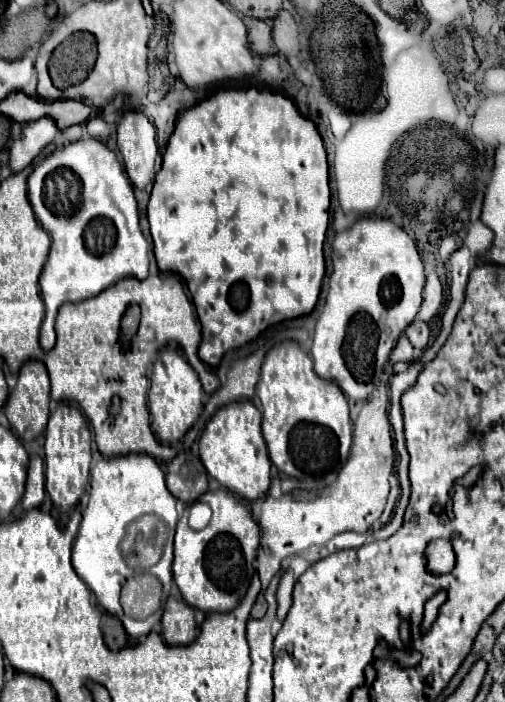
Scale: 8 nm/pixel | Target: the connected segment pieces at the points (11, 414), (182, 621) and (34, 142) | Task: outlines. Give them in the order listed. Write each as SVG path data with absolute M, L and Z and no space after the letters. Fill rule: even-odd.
M40 360L24 362L24 366L18 372L16 386L6 400L4 410L12 428L22 440L34 440L38 434L44 432L48 416L50 416L50 380L48 380L46 366Z
M170 596L162 614L162 638L168 644L188 644L196 638L198 628L194 620L194 608L184 600Z
M42 116L34 122L24 124L22 134L10 146L12 172L20 172L22 168L26 168L40 154L46 142L50 144L56 138L56 134L58 134L58 126L56 120L52 120L50 116Z

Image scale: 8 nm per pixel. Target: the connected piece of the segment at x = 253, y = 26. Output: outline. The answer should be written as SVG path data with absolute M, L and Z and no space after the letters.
M250 20L250 30L248 30L248 42L252 52L256 54L272 54L274 52L274 42L272 42L272 32L270 26L264 20Z

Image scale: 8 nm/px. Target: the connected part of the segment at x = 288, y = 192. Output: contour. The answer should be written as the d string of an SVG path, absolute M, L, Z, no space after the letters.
M222 88L216 90L206 100L184 108L174 124L174 132L168 138L162 168L156 174L154 188L150 192L148 202L148 220L150 220L150 234L154 240L154 254L160 270L180 274L188 290L192 294L198 320L202 324L202 344L200 344L200 358L210 364L218 366L224 352L230 348L238 348L250 340L254 340L262 330L268 326L282 322L286 318L296 318L302 314L312 312L320 294L320 282L324 276L324 256L322 246L326 238L326 228L330 220L330 180L328 180L328 158L322 146L322 138L316 130L316 124L300 114L298 106L292 98L272 92L272 90L258 90L258 88Z

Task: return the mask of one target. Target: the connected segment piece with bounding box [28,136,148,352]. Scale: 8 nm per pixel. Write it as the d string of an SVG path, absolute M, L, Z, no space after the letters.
M90 136L86 140L70 142L42 158L28 176L28 200L38 222L52 236L50 254L40 274L40 294L46 306L46 316L40 328L40 344L48 352L56 342L54 320L58 308L64 302L82 302L86 298L98 296L102 290L126 276L136 276L138 280L148 276L148 242L140 228L134 186L128 180L128 174L118 162L116 154L106 146L106 142L98 138Z

